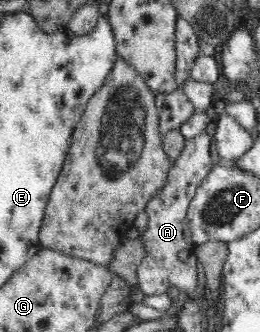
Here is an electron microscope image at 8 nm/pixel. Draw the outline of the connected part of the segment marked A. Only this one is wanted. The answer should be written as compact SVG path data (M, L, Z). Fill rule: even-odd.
M206 132L185 140L182 153L173 161L172 167L168 171L166 185L144 207L148 215L147 230L143 234L139 234L139 237L146 246L146 257L138 265L136 285L146 296L166 294L168 287L176 287L179 291L191 294L198 287L198 271L195 261L182 261L178 258L178 252L192 251L196 247L190 235L186 213L188 213L190 201L192 201L200 182L214 165L210 149L212 149L212 138Z

